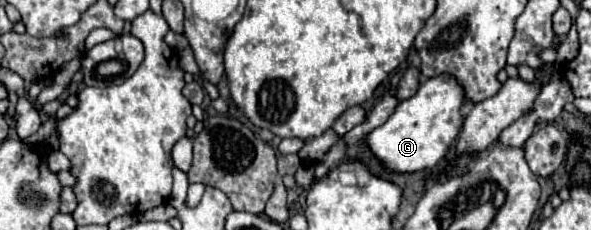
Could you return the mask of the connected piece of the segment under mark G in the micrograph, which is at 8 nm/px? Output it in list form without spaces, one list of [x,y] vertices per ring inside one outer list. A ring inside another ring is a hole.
[[[441,73],[441,77],[425,79],[419,91],[401,101],[389,121],[367,135],[369,149],[385,163],[389,171],[413,173],[421,169],[433,169],[439,165],[453,149],[463,119],[459,109],[465,105],[465,93],[461,93],[461,85],[457,85],[457,77],[449,77]]]

